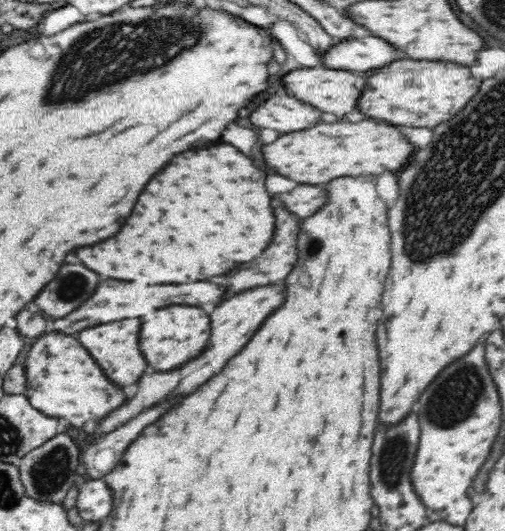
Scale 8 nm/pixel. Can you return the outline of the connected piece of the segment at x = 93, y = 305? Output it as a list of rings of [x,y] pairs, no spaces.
[[[102,280],[98,284],[98,288],[94,290],[94,294],[80,306],[76,308],[72,314],[60,318],[54,322],[54,328],[58,332],[66,332],[66,334],[74,334],[80,332],[84,328],[90,326],[98,326],[104,322],[116,322],[116,320],[124,320],[124,318],[138,318],[144,316],[156,308],[166,306],[168,302],[174,304],[190,304],[190,306],[200,306],[204,302],[210,304],[220,304],[224,300],[224,292],[220,286],[210,284],[210,282],[192,282],[192,284],[176,284],[176,286],[140,286],[136,282],[122,282],[122,280]]]

